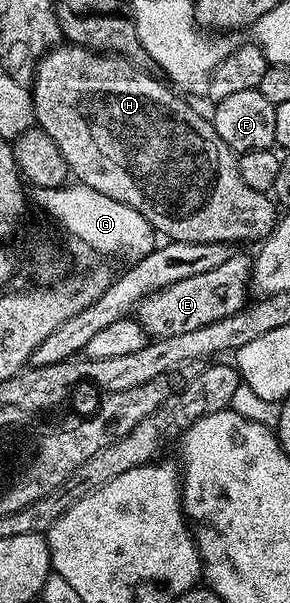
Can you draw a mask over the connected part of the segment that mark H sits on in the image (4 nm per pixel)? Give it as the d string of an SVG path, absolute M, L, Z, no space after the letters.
M57 45L47 51L40 59L39 65L36 66L36 75L30 84L36 126L48 133L55 145L58 145L59 152L66 159L71 178L75 182L90 185L90 189L98 189L98 193L106 193L106 197L114 197L114 201L122 201L122 205L130 205L130 209L138 209L138 213L147 217L156 232L165 240L174 243L186 241L187 243L237 245L236 243L254 242L253 244L255 244L257 241L267 239L274 226L274 219L268 216L269 196L258 189L250 189L250 185L246 185L246 181L242 181L242 173L238 173L238 155L215 132L211 118L207 114L205 116L199 115L184 100L187 98L183 94L173 90L163 78L157 77L155 79L150 72L143 71L144 69L143 66L133 63L131 59L124 59L121 55L109 55L91 51L89 47L75 45Z

